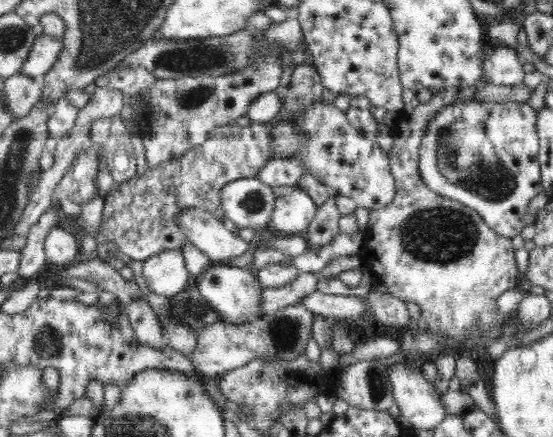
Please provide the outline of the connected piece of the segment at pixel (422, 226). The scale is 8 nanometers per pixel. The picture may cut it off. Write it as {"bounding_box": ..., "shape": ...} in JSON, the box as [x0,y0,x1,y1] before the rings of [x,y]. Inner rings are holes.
{"bounding_box":[358,89,522,351],"shape":[[[459,89],[441,90],[430,101],[420,103],[412,112],[404,112],[392,124],[393,147],[388,151],[389,167],[395,178],[396,192],[388,206],[369,211],[369,229],[364,247],[358,258],[375,278],[388,287],[390,294],[404,303],[416,303],[420,307],[421,331],[442,335],[452,346],[470,345],[472,351],[479,347],[479,340],[496,323],[503,319],[498,312],[497,300],[508,290],[516,289],[522,280],[515,260],[512,239],[500,237],[484,223],[484,219],[468,206],[448,197],[440,196],[424,184],[418,166],[418,151],[430,119],[445,106],[456,102]]]}

